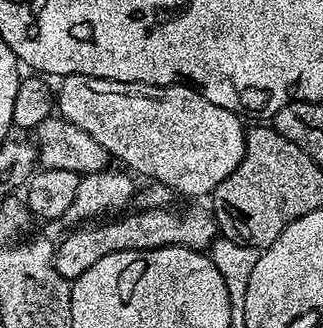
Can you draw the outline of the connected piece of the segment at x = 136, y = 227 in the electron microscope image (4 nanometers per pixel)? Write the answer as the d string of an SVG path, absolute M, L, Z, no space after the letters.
M189 204L186 210L173 210L174 208L143 208L139 210L139 214L129 214L126 218L121 218L115 222L107 222L103 226L93 226L97 224L89 224L84 228L73 228L68 231L62 242L56 243L53 259L55 260L55 268L59 272L59 276L70 280L83 276L83 272L87 272L87 268L91 268L91 264L99 264L99 260L103 260L103 256L111 256L111 252L131 252L132 250L154 250L155 248L167 248L168 246L182 246L183 248L191 248L192 250L208 251L212 244L219 237L217 229L217 221L213 218L213 211L205 204Z

